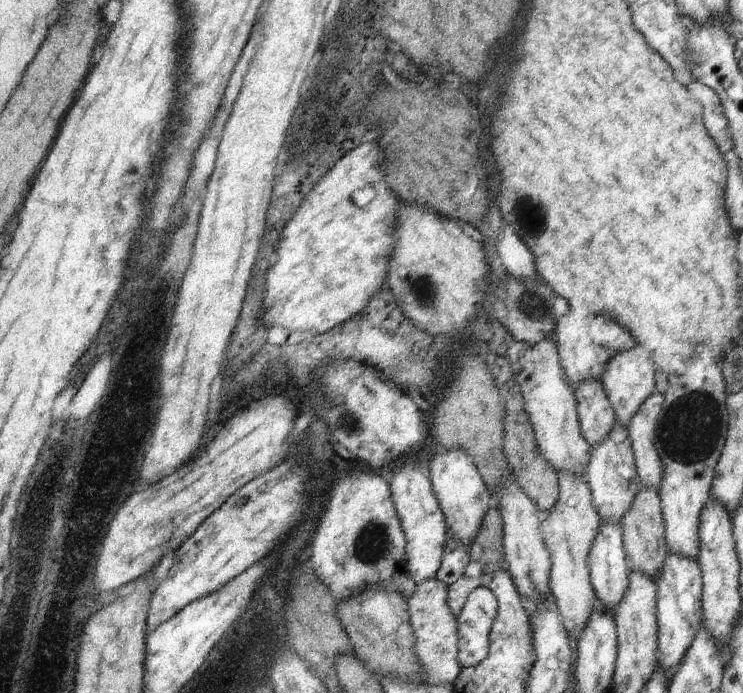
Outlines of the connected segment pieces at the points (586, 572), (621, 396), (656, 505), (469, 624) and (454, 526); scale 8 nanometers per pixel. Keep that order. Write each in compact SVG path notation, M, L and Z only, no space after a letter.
M561 471L559 484L557 506L550 513L545 513L542 533L551 553L551 596L568 633L579 640L598 602L590 575L590 552L600 535L603 520L594 506L594 496L585 477L571 471Z
M637 345L629 350L619 351L610 362L602 382L614 406L618 420L629 428L633 417L642 409L643 403L653 396L655 390L655 366L653 355L647 347Z
M642 486L631 510L622 518L621 525L631 570L646 574L656 584L669 553L666 522L662 520L662 498L658 490Z
M484 586L473 590L463 606L463 612L457 616L458 659L462 668L475 668L490 655L491 633L498 615L498 600L493 592Z
M464 449L438 450L431 461L431 482L434 482L435 492L446 515L449 534L453 533L460 543L470 548L495 501L469 452Z

